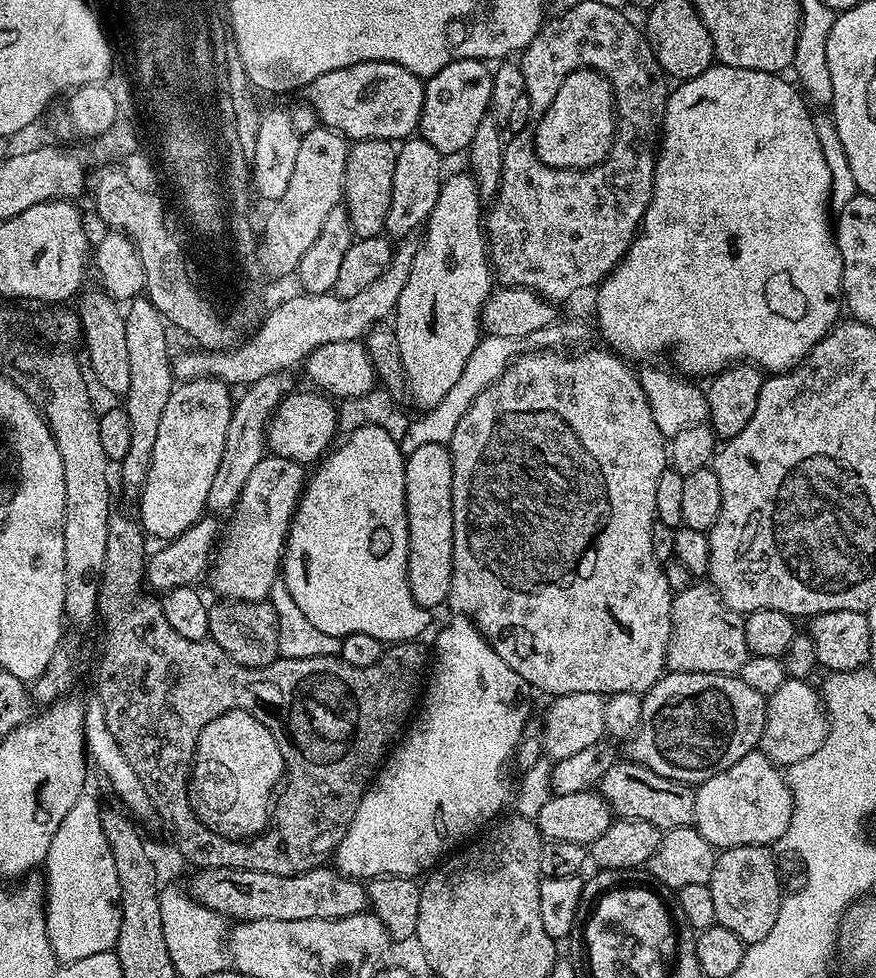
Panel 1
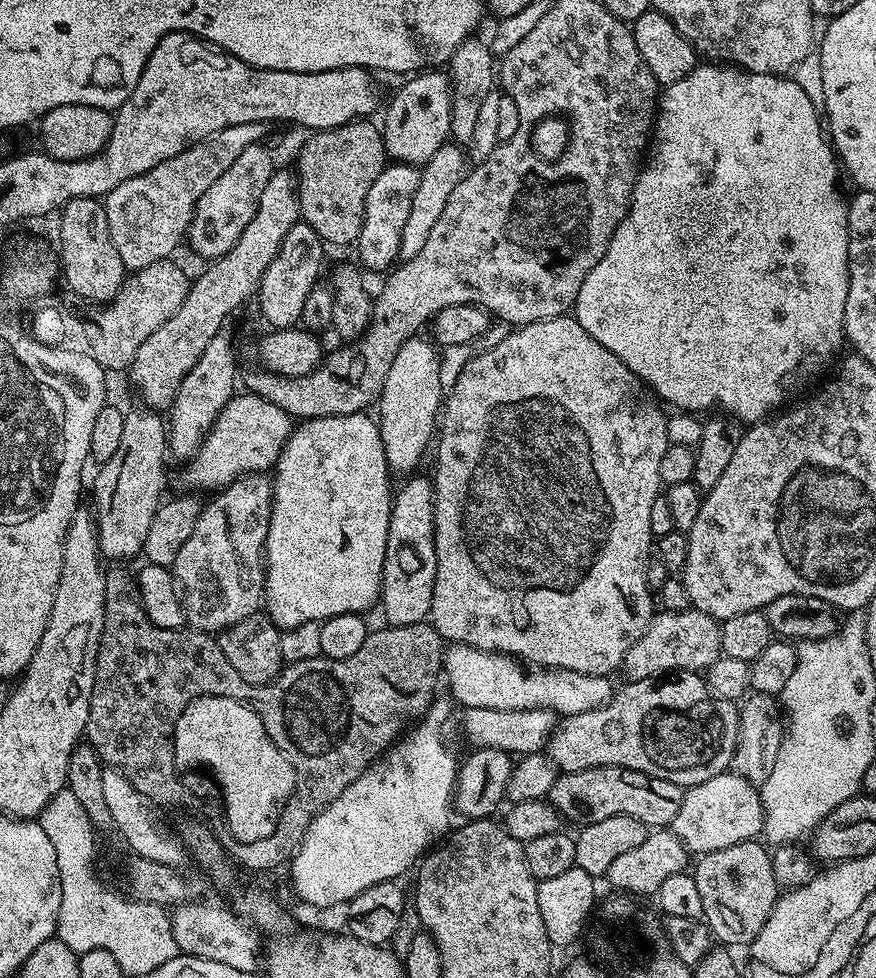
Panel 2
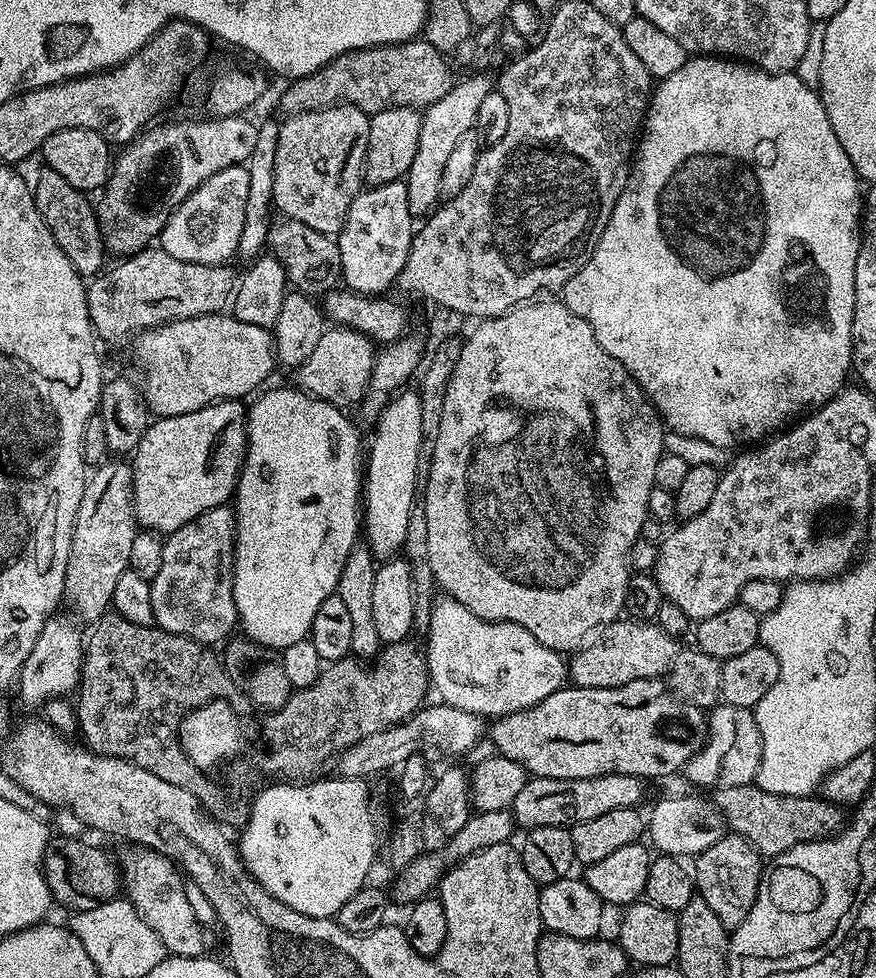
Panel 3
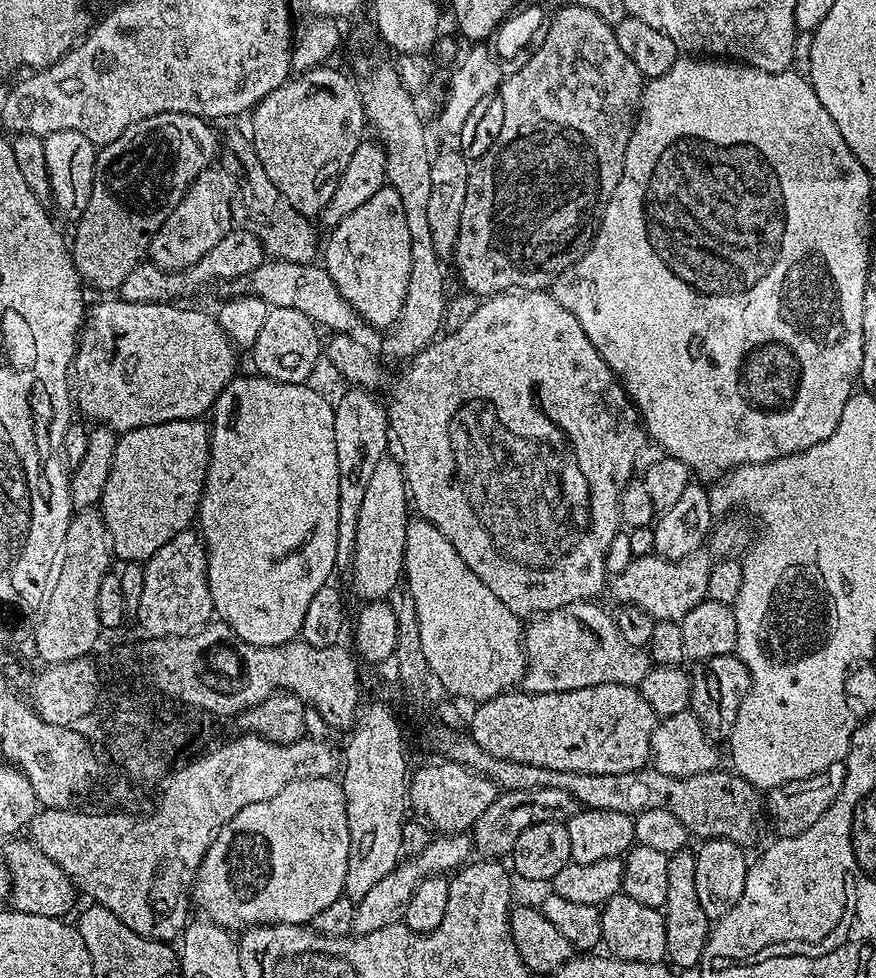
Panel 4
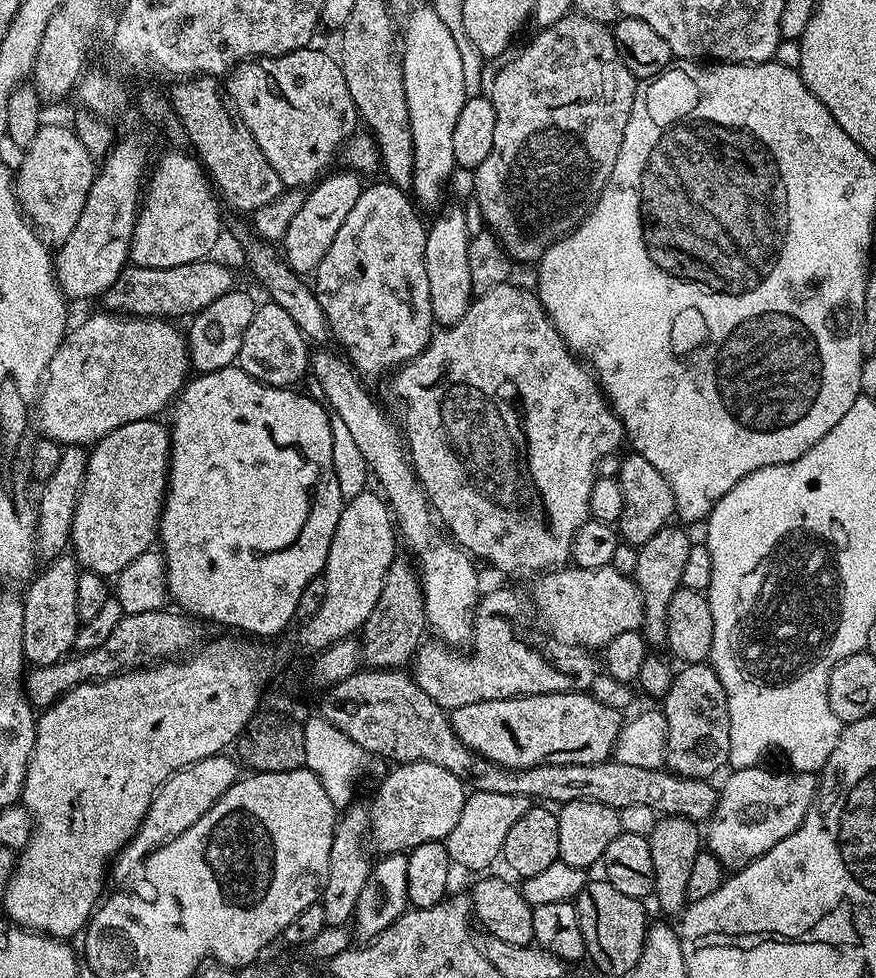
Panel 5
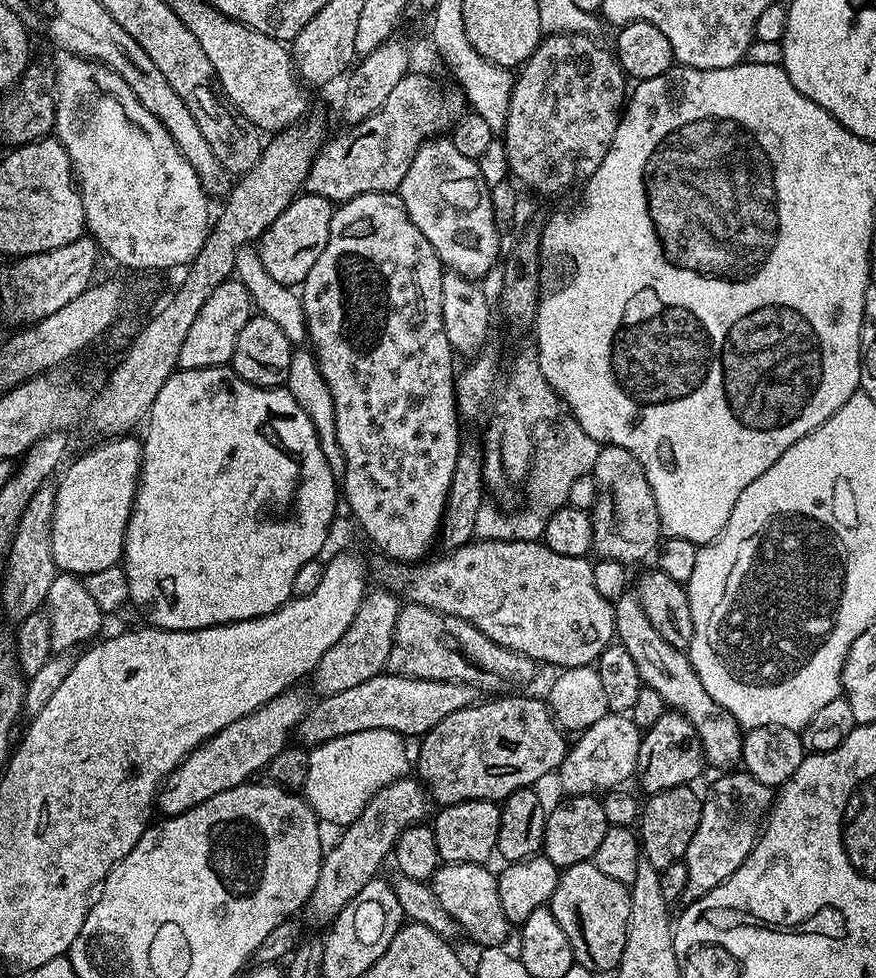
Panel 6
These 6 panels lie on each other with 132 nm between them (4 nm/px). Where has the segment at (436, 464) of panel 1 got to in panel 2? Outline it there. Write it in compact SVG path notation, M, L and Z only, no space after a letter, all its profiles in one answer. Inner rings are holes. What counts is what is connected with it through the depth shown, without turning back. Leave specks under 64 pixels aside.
M421 474L407 477L404 485L394 492L390 510L390 530L386 538L384 577L380 583L379 607L391 626L423 624L429 619L434 598L436 577L436 543L434 542L434 502L436 489L433 481Z

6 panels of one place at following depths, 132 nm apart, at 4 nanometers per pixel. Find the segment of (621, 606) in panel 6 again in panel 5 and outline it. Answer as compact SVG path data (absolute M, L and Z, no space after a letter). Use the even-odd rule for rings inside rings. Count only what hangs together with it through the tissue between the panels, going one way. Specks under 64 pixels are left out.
M669 526L658 530L650 542L639 545L638 566L634 573L636 585L640 588L644 603L644 623L642 635L649 645L663 645L668 639L668 607L670 598L682 586L682 570L686 567L686 558L690 554L693 537L690 538L680 528Z

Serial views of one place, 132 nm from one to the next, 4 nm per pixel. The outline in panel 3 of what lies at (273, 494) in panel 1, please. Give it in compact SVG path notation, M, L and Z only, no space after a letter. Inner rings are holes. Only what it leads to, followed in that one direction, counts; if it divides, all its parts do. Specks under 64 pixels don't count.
M228 506L206 510L178 531L167 533L162 566L150 580L155 627L205 646L215 645L215 640L227 641L238 624L232 589L232 553L235 551L236 514Z

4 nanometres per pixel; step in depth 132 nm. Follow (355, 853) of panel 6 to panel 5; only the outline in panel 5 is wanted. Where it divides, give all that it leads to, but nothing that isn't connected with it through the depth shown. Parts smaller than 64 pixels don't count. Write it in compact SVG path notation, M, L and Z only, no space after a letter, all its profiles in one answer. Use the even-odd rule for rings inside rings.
M425 760L396 764L393 769L370 803L370 836L375 851L407 854L414 846L422 846L422 842L447 841L450 830L454 830L462 815L466 795L464 781L450 774L450 770Z

